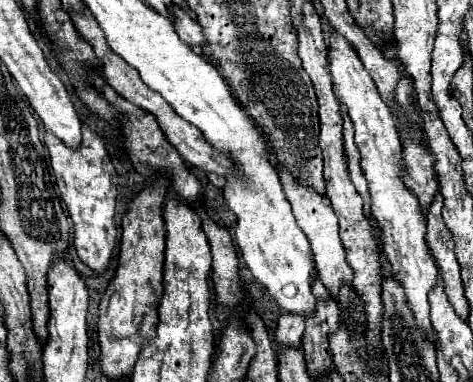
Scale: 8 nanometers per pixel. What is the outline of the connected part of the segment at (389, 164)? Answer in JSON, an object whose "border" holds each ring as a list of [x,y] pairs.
{"border":[[[333,32],[329,38],[329,70],[333,78],[333,90],[349,108],[349,118],[355,126],[355,142],[361,150],[361,168],[369,182],[369,192],[373,200],[373,216],[383,228],[383,250],[393,266],[395,276],[405,288],[405,296],[409,306],[417,318],[417,326],[427,334],[431,342],[435,342],[433,326],[429,322],[429,302],[427,294],[437,284],[437,266],[431,260],[431,252],[425,242],[425,218],[421,218],[421,210],[417,210],[417,198],[403,186],[401,180],[401,142],[395,128],[395,118],[389,106],[381,100],[377,86],[369,72],[365,70],[359,54],[341,34]]]}

